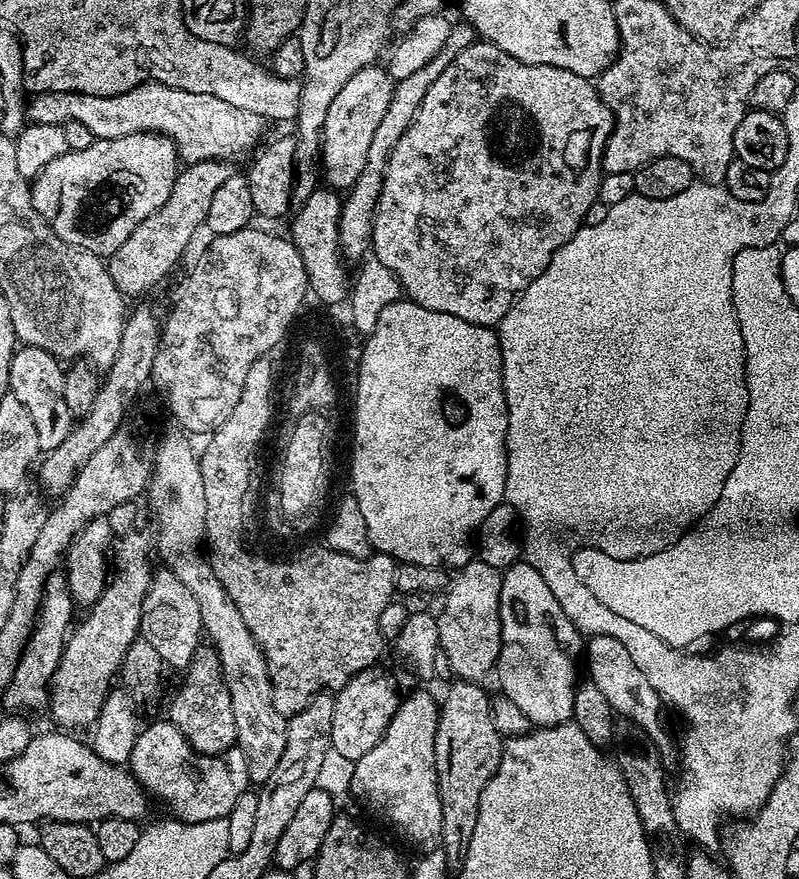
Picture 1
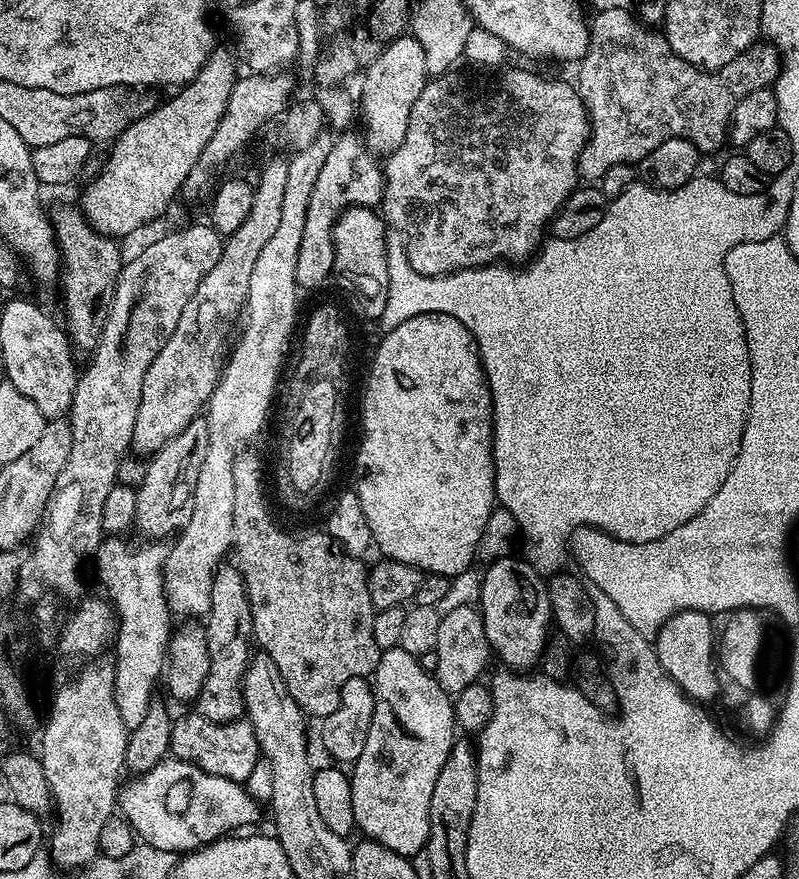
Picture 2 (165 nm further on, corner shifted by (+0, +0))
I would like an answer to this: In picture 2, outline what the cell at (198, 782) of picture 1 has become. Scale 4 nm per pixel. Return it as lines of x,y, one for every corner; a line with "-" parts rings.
199,714
184,716
172,725
171,755
178,760
197,764
204,772
227,780
247,782
261,755
260,744
247,719
231,720
228,724
210,722

